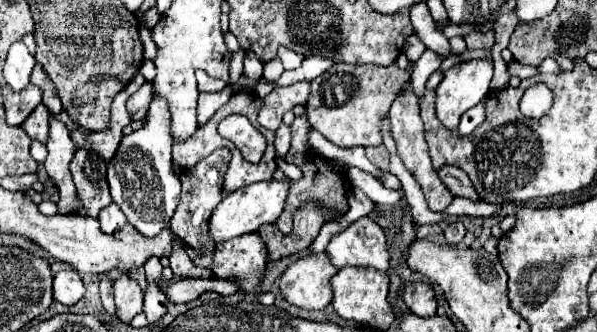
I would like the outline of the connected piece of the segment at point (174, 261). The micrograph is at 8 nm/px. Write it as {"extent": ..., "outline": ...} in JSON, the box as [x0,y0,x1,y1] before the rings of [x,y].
{"extent":[169,239,213,279],"outline":[[[175,239],[171,255],[169,256],[169,266],[175,275],[179,277],[201,277],[201,279],[209,279],[213,277],[211,269],[203,269],[193,265],[191,259],[187,259],[186,249],[179,241]]]}

